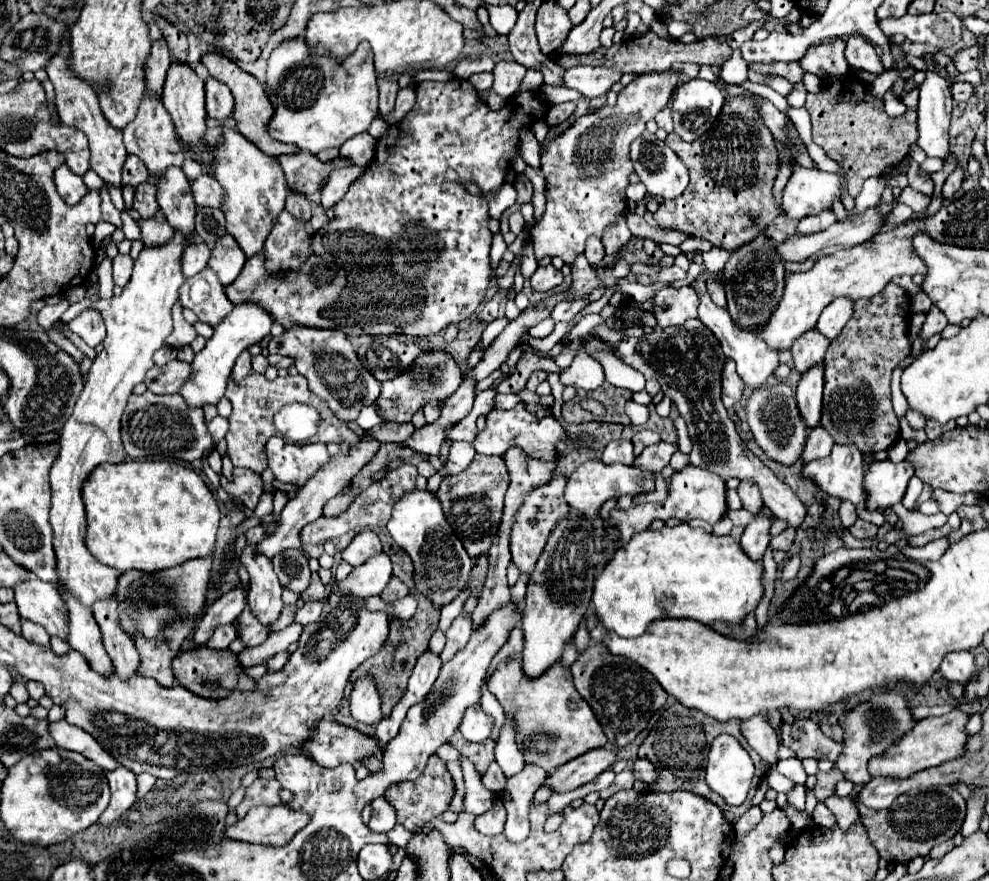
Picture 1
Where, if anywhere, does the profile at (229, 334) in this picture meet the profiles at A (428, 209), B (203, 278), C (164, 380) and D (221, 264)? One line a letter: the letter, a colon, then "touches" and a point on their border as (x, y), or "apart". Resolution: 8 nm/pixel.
A: touches (260, 305)
B: touches (224, 316)
C: touches (187, 378)
D: apart

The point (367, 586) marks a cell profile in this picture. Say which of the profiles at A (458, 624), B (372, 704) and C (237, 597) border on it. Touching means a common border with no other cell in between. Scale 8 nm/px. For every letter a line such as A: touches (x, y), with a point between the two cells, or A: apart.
A: apart
B: apart
C: apart

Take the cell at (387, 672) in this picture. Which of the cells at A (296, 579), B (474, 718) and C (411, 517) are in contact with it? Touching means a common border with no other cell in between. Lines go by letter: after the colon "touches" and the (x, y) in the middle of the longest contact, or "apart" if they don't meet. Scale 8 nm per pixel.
A: apart
B: apart
C: touches (427, 598)

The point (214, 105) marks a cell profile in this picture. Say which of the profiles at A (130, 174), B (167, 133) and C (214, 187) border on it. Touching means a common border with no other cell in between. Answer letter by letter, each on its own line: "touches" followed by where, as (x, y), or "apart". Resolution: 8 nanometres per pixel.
A: apart
B: apart
C: apart

